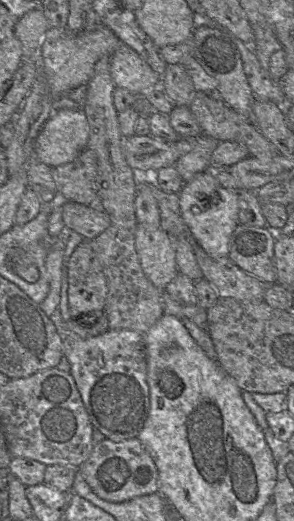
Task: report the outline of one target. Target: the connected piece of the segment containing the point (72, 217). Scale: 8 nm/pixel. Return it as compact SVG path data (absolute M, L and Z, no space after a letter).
M67 201L62 204L61 209L64 225L86 240L94 239L110 225L110 218L101 207Z

